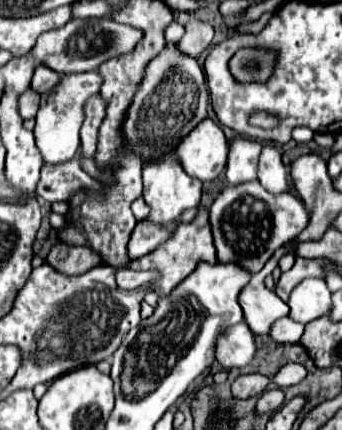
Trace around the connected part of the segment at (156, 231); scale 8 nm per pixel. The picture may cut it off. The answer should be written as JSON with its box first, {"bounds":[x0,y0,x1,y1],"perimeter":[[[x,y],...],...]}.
{"bounds":[129,221,169,259],"perimeter":[[[137,221],[131,239],[129,239],[129,255],[133,259],[147,255],[149,251],[153,251],[157,245],[161,245],[165,239],[169,237],[169,233],[165,233],[165,229],[161,229],[161,225],[149,225],[149,221]]]}

